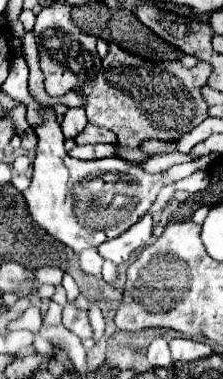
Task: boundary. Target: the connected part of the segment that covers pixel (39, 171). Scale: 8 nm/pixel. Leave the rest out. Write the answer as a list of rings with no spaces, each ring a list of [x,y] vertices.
[[[49,107],[41,109],[45,113],[45,123],[35,129],[39,145],[33,161],[33,179],[23,191],[29,217],[75,253],[119,237],[149,211],[159,189],[173,177],[169,173],[151,175],[141,165],[119,157],[95,161],[79,161],[69,157],[63,147],[63,133],[55,121],[55,113]]]

